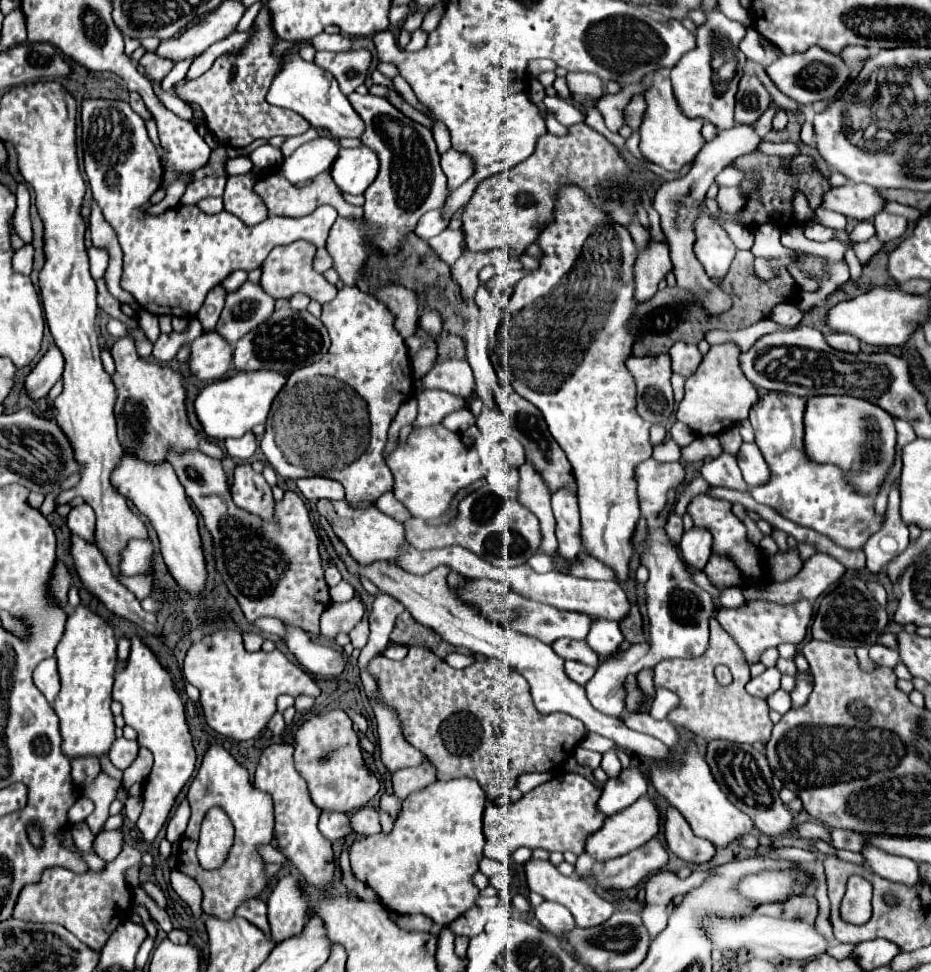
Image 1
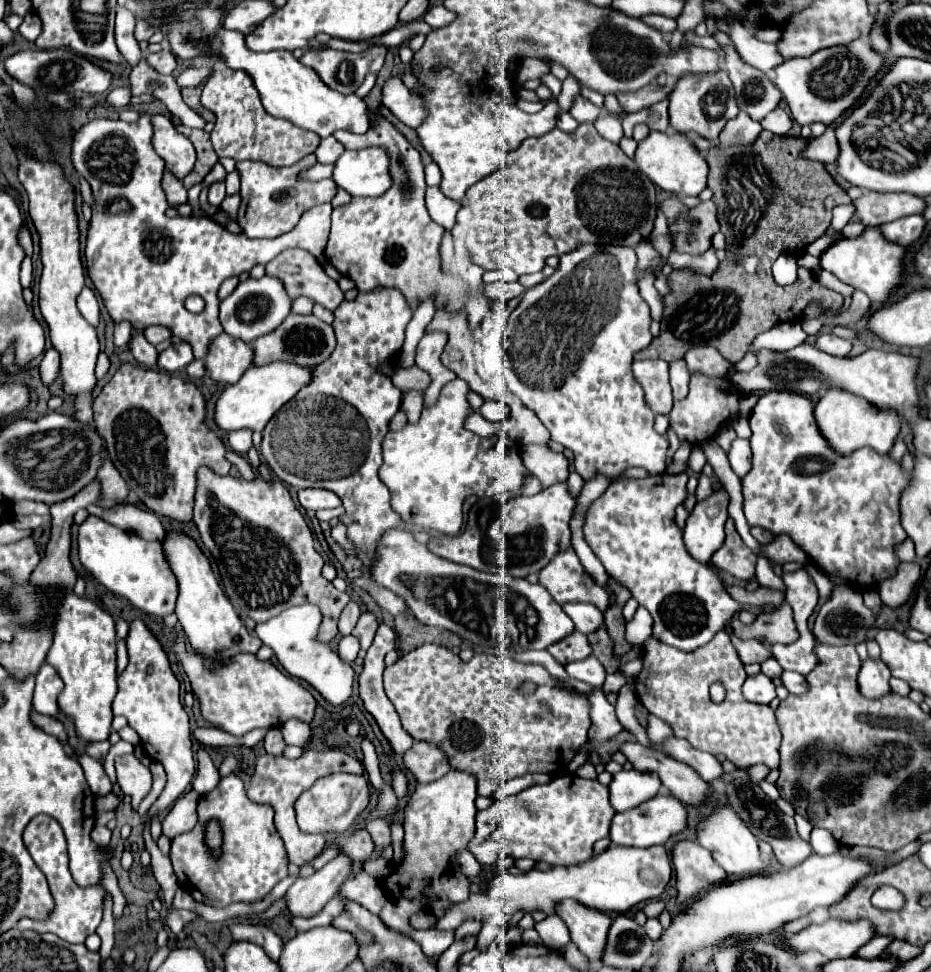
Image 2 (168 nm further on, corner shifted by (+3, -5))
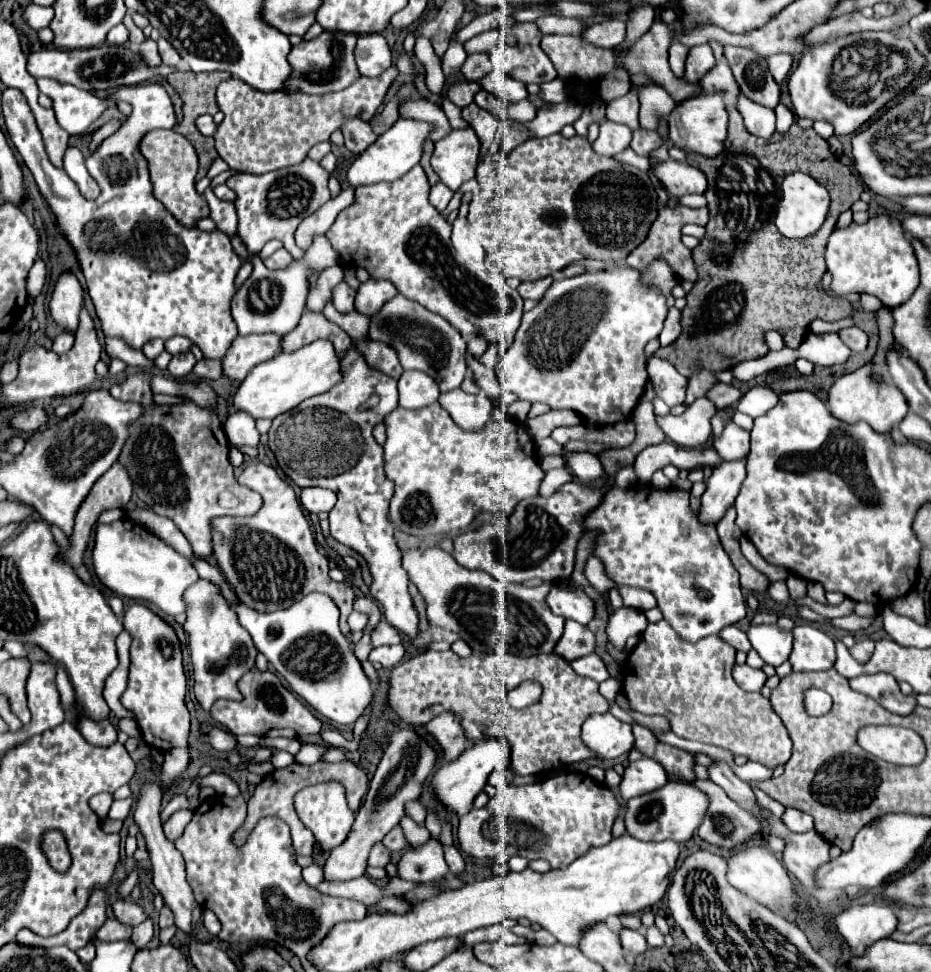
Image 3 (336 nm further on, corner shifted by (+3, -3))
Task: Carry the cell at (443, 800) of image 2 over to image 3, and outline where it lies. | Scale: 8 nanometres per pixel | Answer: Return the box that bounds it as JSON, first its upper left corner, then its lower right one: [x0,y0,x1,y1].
[430,737,510,815]

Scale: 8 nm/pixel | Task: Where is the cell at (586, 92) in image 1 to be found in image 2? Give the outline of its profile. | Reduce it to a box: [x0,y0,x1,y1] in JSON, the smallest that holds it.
[570,95,600,123]

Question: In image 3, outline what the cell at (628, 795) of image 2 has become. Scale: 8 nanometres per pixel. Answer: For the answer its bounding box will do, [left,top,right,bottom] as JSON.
[620,757,668,801]

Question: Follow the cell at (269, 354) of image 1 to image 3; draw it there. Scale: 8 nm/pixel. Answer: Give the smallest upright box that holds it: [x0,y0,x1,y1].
[282,311,350,355]

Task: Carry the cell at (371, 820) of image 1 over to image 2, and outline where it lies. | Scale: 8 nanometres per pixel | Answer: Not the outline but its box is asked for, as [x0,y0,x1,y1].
[366,819,390,851]

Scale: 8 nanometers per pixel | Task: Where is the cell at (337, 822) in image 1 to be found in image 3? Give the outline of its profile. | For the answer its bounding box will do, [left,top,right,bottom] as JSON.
[368,845,390,867]

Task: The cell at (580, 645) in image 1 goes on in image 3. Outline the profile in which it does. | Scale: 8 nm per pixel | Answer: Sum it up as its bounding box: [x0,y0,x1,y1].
[554,621,596,661]

